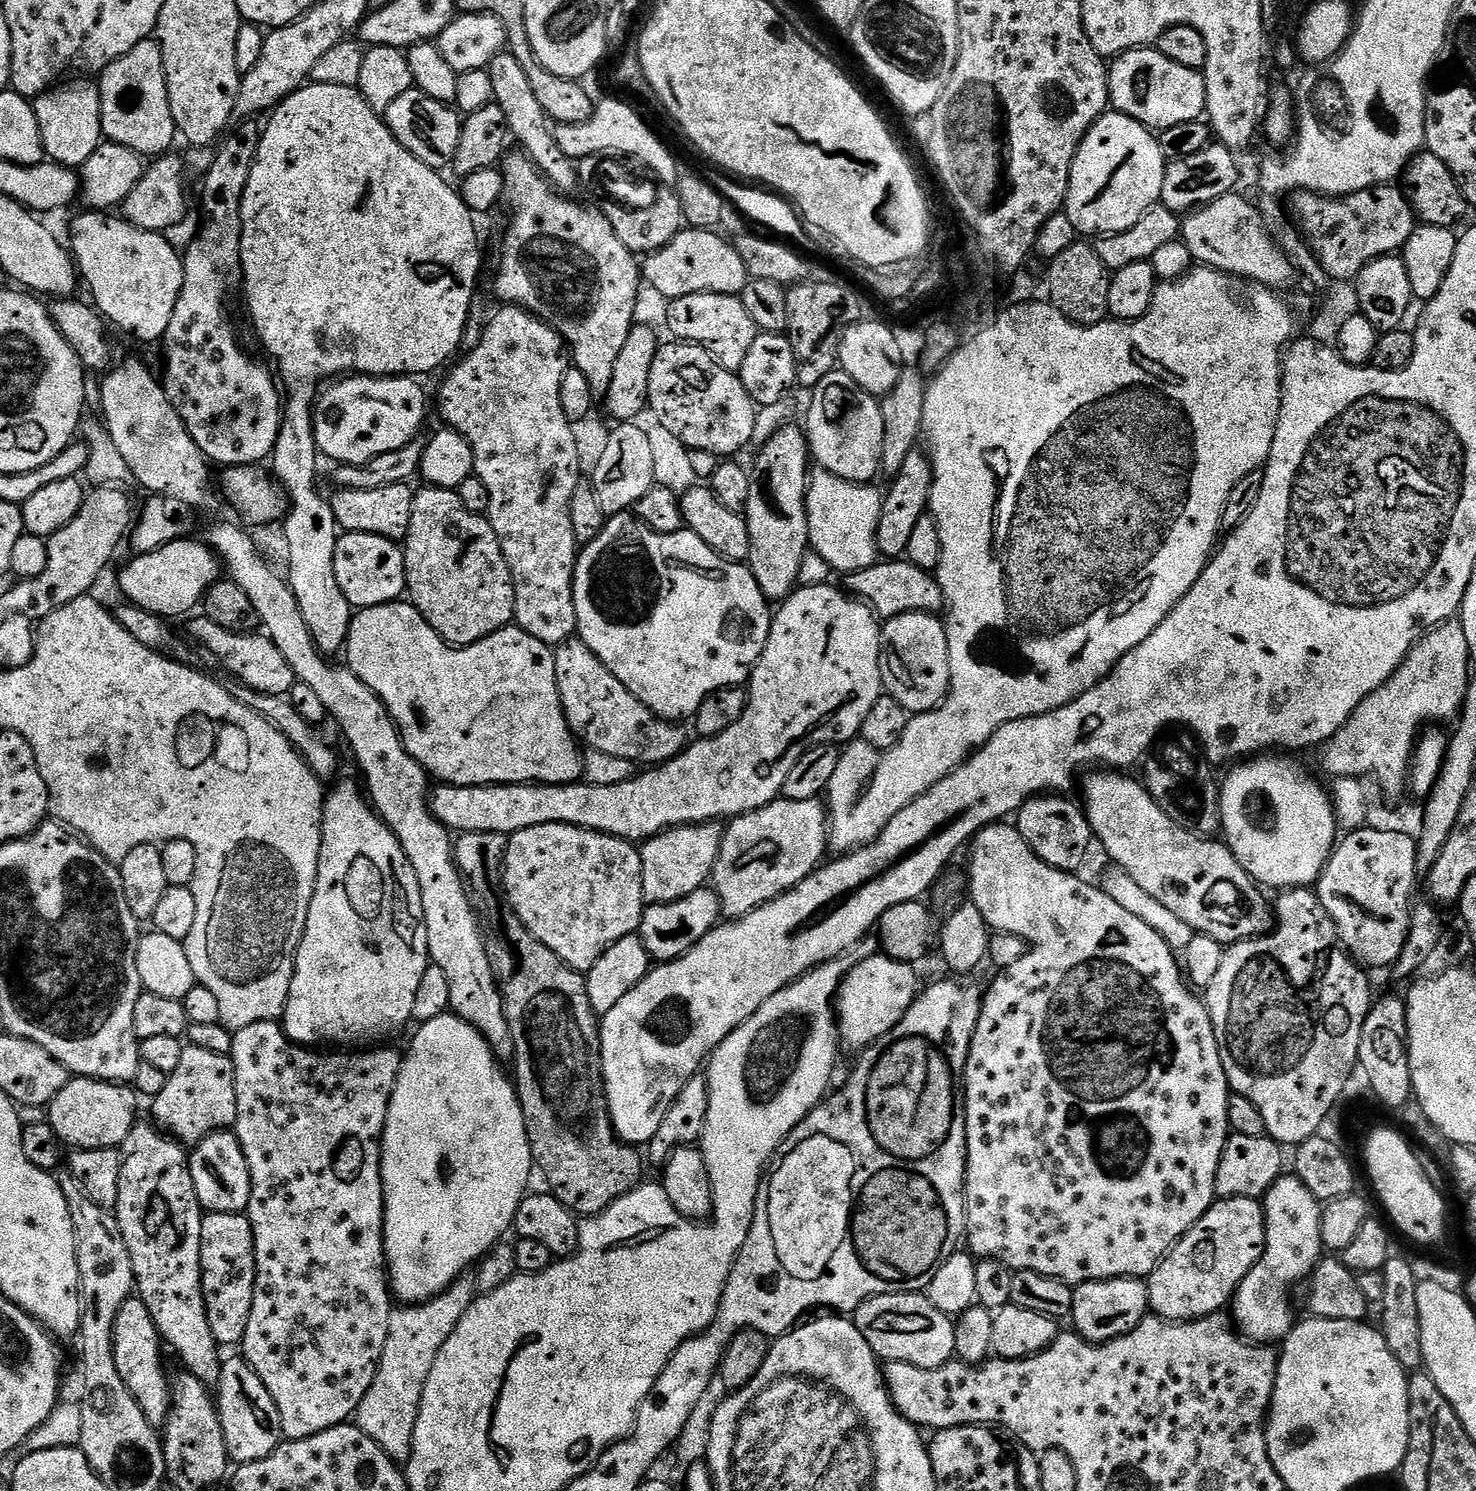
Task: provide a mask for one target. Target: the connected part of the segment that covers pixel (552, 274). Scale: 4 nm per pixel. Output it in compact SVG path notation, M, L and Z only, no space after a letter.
M505 155L502 161L503 203L506 208L508 204L513 216L500 248L496 296L505 305L524 308L531 316L550 325L568 345L571 363L586 374L586 382L590 382L593 392L607 393L614 362L618 362L618 354L622 354L622 346L626 346L626 338L634 327L636 300L642 289L641 265L634 253L618 242L614 226L610 226L603 212L561 194L526 155L512 155Z

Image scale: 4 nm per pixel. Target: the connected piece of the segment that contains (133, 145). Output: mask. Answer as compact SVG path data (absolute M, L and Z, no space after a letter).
M149 38L138 42L130 54L122 54L117 60L99 73L100 117L102 133L107 139L118 142L122 146L130 146L130 150L140 153L145 158L159 158L169 151L168 148L178 140L176 123L170 114L170 98L166 90L166 70L162 62L162 50L155 39Z

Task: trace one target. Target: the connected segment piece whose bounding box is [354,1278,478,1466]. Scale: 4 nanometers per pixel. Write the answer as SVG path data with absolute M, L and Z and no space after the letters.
M461 1278L433 1300L400 1306L393 1311L380 1365L366 1398L356 1408L354 1423L367 1436L374 1438L374 1442L378 1442L378 1446L382 1446L382 1450L398 1465L407 1465L412 1453L422 1390L426 1386L426 1378L430 1378L434 1358L438 1358L438 1350L446 1346L446 1338L454 1334L458 1322L462 1322L462 1314L466 1314L477 1295L478 1289L468 1278Z

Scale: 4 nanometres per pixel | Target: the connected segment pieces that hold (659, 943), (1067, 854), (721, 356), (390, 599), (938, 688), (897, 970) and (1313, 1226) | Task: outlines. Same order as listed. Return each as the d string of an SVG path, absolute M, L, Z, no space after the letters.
M705 886L694 890L694 894L686 894L686 898L678 898L678 902L647 905L638 935L653 961L667 962L685 956L695 944L706 938L706 934L715 930L721 920L720 896L715 888Z
M1064 794L1033 797L1016 813L1014 826L1036 856L1046 862L1046 866L1076 874L1087 862L1088 851L1092 846L1094 848L1094 835L1084 808L1077 801L1075 804L1074 801L1067 800L1068 798Z
M703 292L702 294L686 294L682 298L669 303L667 327L672 330L677 341L686 344L697 344L704 348L726 370L739 373L742 362L746 362L746 353L754 346L754 338L758 329L754 326L754 318L742 306L739 295L727 296Z
M344 532L337 535L334 578L338 578L338 586L342 586L342 594L346 594L346 602L350 602L353 609L397 603L408 587L403 547L397 541L378 534Z
M907 612L887 621L882 628L882 667L887 695L902 702L909 714L940 707L952 684L945 621L930 612Z
M886 954L868 956L861 964L847 971L839 993L834 1001L836 1018L840 1029L840 1043L853 1054L859 1054L874 1042L892 1032L898 1022L916 1001L916 968L900 960L891 960Z
M1285 1174L1276 1180L1262 1203L1266 1222L1266 1246L1254 1270L1250 1270L1246 1278L1242 1278L1232 1297L1230 1315L1237 1329L1247 1339L1272 1346L1283 1341L1294 1327L1292 1300L1288 1297L1292 1284L1303 1285L1316 1271L1317 1264L1325 1255L1322 1236L1324 1208L1322 1201L1295 1174Z

